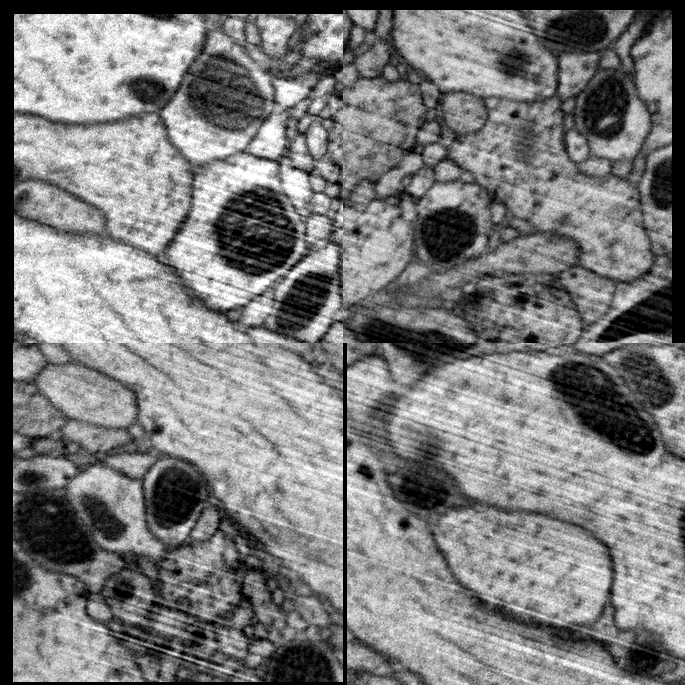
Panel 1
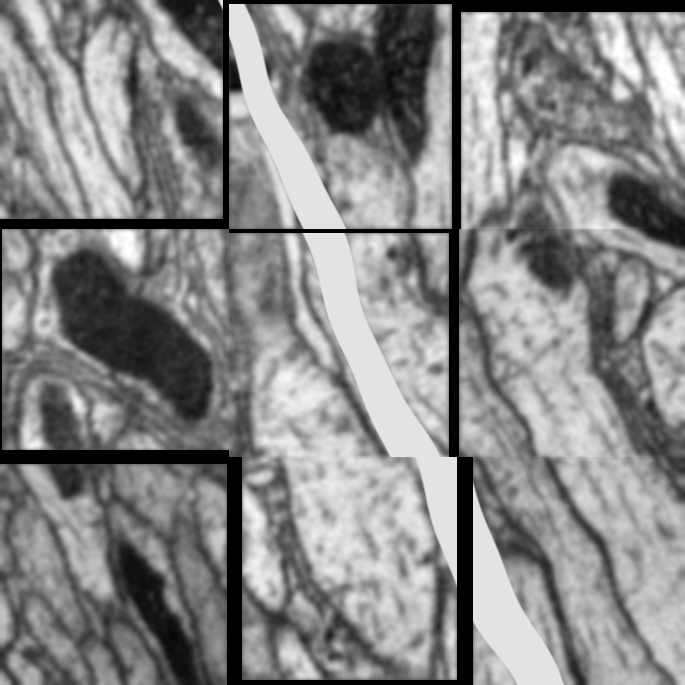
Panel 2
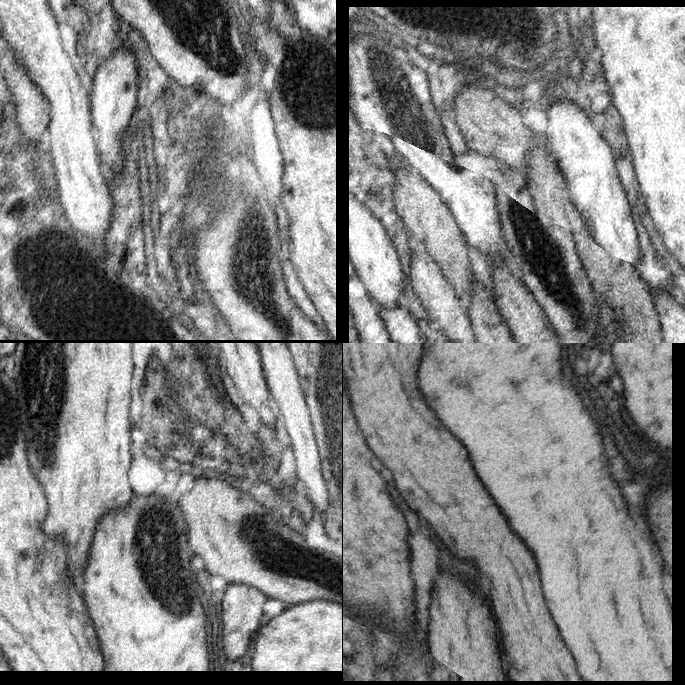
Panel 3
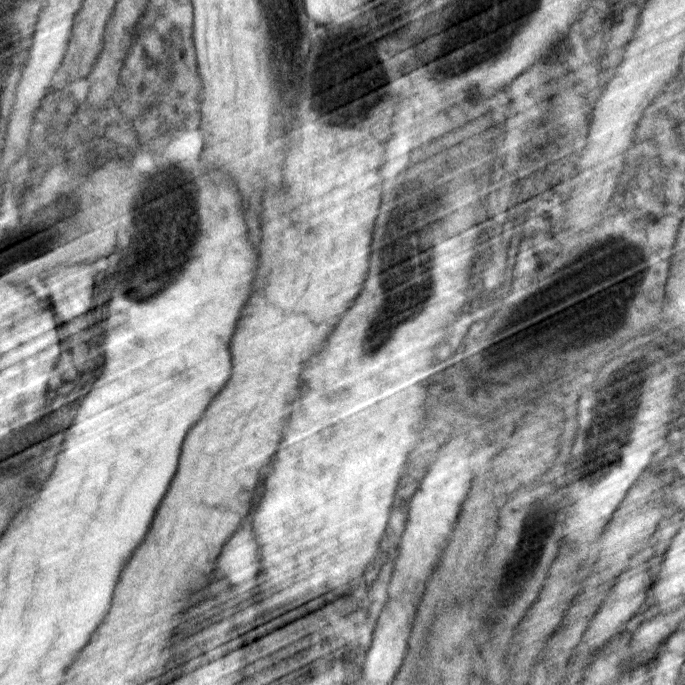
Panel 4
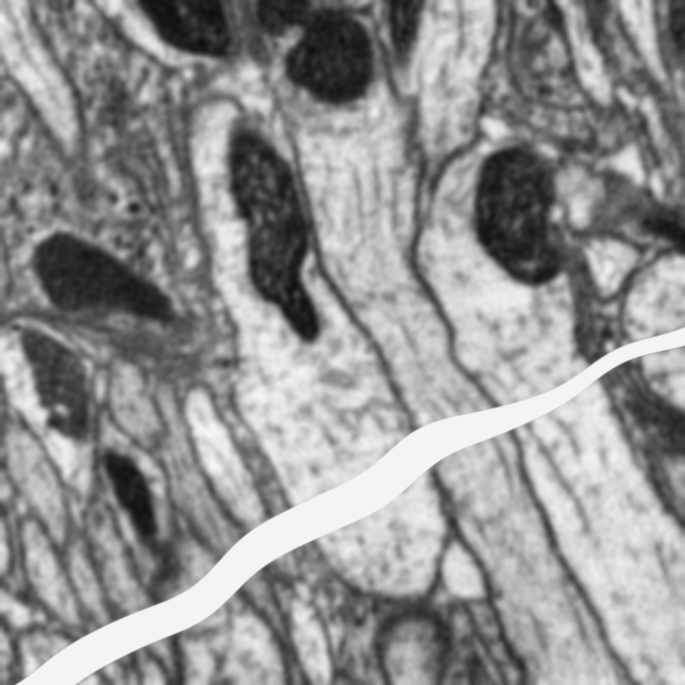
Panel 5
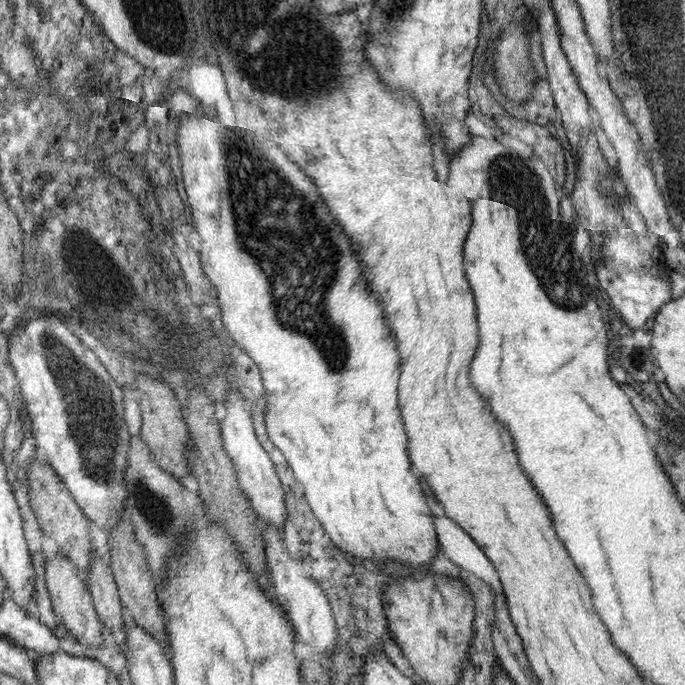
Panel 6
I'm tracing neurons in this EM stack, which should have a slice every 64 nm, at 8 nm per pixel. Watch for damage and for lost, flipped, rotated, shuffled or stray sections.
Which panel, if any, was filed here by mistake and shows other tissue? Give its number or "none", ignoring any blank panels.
1

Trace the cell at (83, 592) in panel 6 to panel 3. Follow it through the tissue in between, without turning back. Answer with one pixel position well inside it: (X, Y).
(438, 293)

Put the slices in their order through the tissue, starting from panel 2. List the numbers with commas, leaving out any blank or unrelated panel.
2, 3, 4, 5, 6

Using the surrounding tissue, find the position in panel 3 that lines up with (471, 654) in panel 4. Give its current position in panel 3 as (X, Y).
(593, 338)

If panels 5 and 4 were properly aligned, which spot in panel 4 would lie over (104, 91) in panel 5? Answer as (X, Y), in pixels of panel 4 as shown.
(569, 105)

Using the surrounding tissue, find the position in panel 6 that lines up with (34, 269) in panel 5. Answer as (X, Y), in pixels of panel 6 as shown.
(52, 262)

